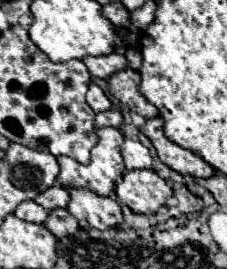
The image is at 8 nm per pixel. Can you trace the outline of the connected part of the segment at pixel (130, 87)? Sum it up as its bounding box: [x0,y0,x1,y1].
[108,68,158,118]

